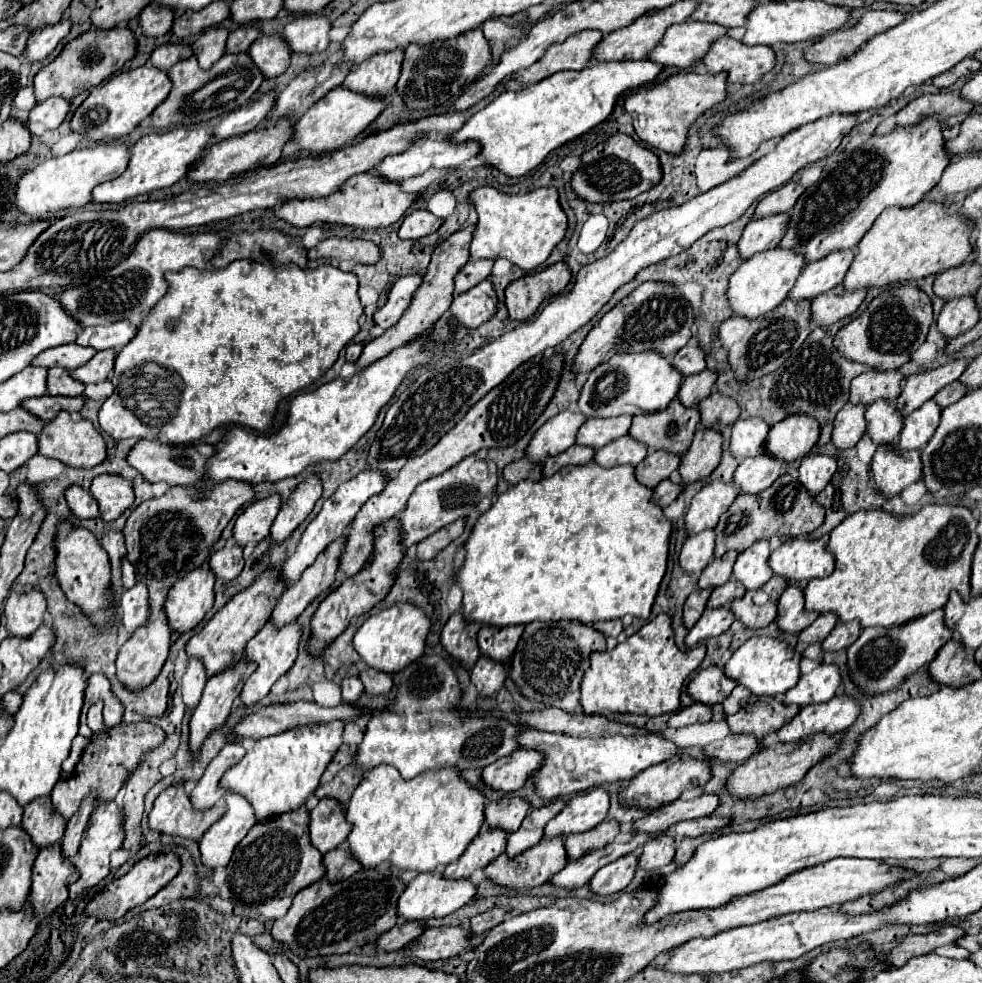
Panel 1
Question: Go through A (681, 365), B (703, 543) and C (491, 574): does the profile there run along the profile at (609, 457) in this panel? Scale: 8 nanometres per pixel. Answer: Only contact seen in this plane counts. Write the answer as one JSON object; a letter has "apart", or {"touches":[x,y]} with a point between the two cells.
{"A":"apart","B":"apart","C":{"touches":[613,466]}}

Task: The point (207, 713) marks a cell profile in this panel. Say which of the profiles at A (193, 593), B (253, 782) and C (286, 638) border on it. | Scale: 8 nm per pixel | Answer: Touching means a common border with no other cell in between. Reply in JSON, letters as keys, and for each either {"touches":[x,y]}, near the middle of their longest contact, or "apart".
{"A":"apart","B":"apart","C":{"touches":[242,685]}}

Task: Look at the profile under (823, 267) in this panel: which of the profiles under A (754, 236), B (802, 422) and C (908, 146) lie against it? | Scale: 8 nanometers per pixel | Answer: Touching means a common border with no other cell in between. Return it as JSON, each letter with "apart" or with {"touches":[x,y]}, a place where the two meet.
{"A":"apart","B":"apart","C":{"touches":[829,254]}}

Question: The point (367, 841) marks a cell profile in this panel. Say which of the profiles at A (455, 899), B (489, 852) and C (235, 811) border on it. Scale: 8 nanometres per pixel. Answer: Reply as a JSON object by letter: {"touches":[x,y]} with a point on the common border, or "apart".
{"A":{"touches":[431,872]},"B":{"touches":[464,851]},"C":"apart"}

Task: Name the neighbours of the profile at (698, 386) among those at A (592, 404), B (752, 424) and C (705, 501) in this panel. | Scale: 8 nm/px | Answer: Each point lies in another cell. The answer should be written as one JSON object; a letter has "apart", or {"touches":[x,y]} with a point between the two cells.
{"A":{"touches":[679,387]},"B":"apart","C":"apart"}

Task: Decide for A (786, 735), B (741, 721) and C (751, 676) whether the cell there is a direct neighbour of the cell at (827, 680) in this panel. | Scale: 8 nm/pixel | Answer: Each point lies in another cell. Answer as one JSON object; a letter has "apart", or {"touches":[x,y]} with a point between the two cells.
{"A":{"touches":[819,703]},"B":{"touches":[789,704]},"C":{"touches":[792,687]}}

